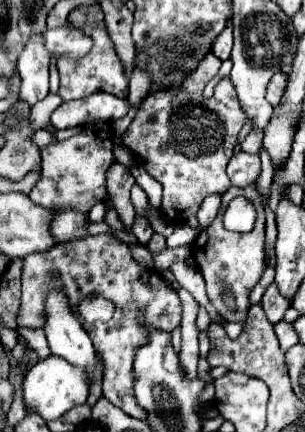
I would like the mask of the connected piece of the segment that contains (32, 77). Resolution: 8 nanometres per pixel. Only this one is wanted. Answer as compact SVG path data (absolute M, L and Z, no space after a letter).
M32 34L22 54L18 56L18 72L22 76L20 100L26 102L28 106L46 98L48 66L50 66L50 54L44 46L44 34Z

